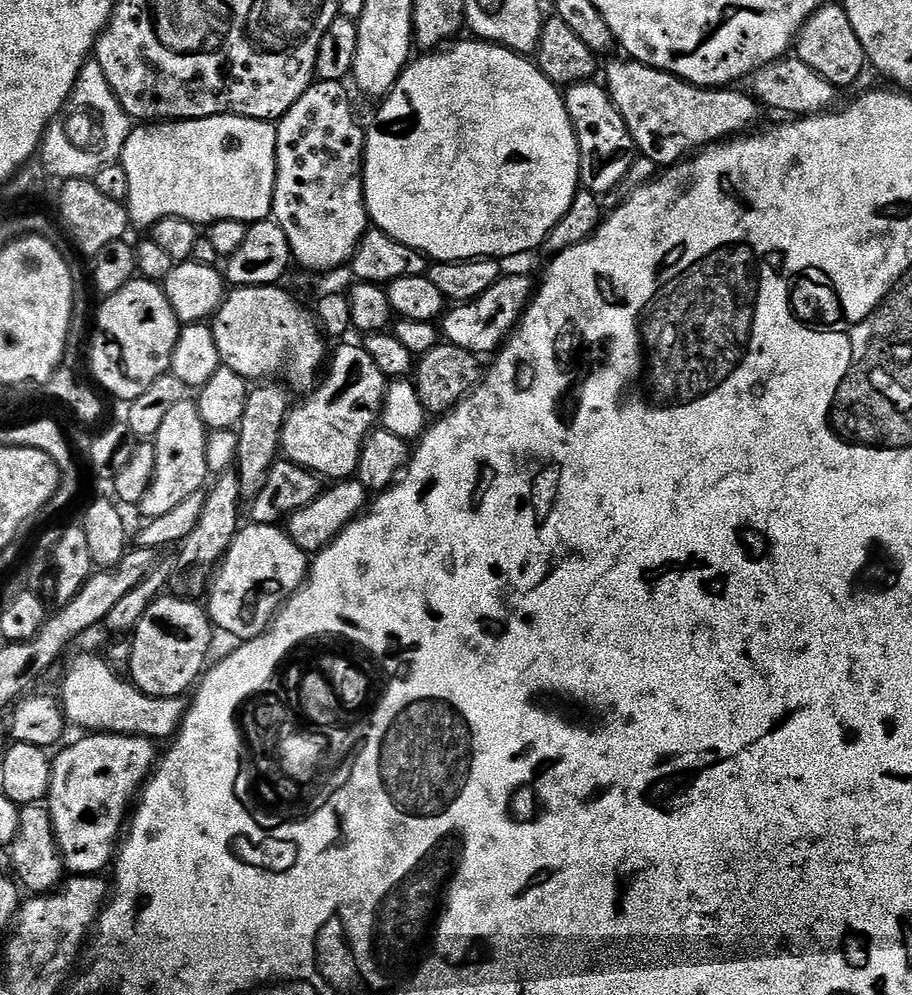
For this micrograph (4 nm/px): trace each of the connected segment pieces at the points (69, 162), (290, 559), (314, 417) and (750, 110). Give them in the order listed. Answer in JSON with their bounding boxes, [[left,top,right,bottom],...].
[[42,62,130,181],[206,523,310,641],[280,343,386,482],[602,58,762,166]]

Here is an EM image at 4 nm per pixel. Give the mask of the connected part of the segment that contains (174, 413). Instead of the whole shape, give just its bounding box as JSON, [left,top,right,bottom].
[138,398,210,521]

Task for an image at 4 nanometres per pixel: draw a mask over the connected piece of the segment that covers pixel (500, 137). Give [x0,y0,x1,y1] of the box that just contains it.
[364,39,581,262]

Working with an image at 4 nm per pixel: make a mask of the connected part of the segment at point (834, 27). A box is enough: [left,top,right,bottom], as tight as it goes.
[794,3,866,90]

